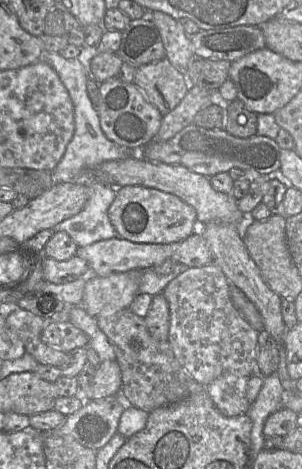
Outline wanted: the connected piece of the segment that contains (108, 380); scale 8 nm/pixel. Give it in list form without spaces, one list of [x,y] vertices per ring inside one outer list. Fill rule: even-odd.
[[[115,360],[101,361],[91,383],[91,400],[116,398],[122,385],[122,371]]]

